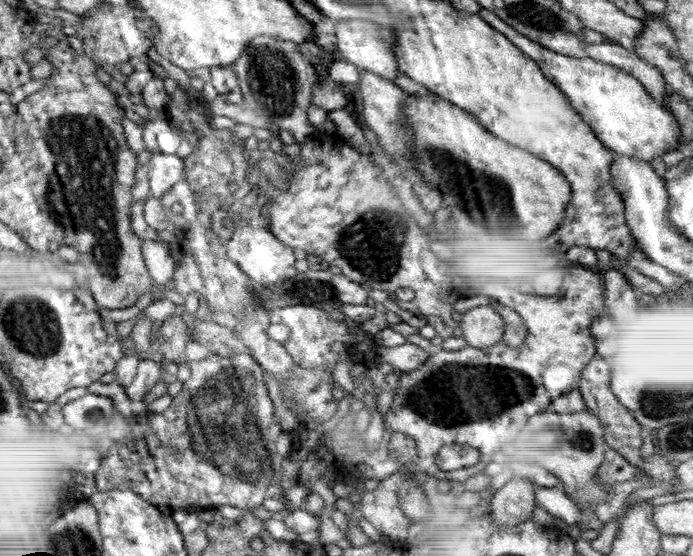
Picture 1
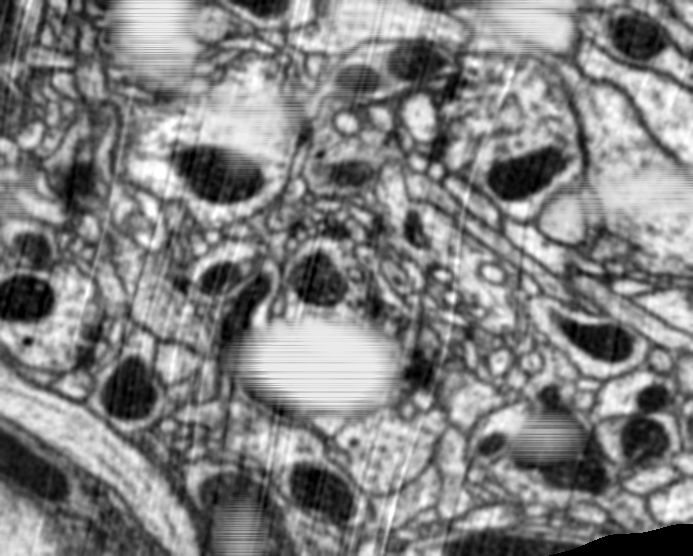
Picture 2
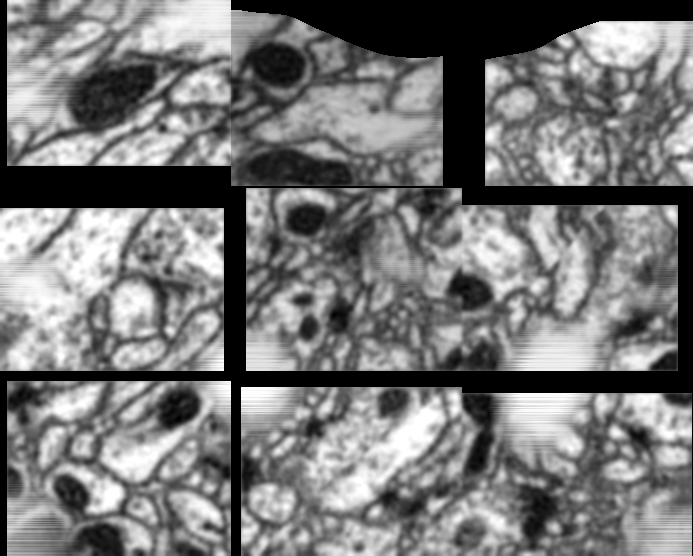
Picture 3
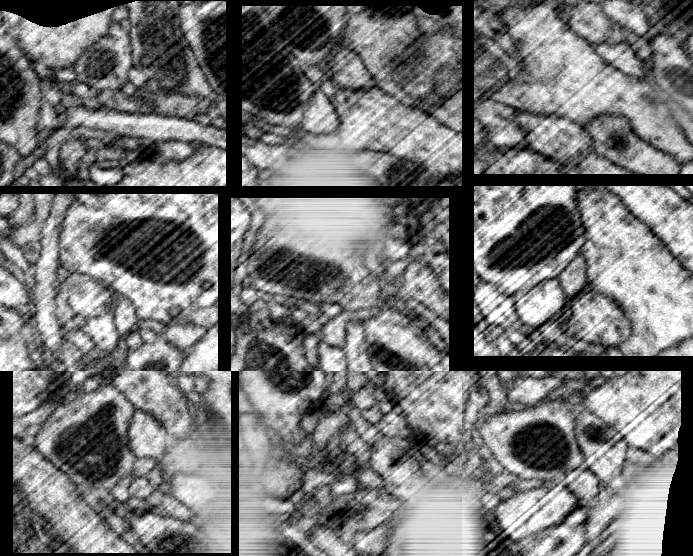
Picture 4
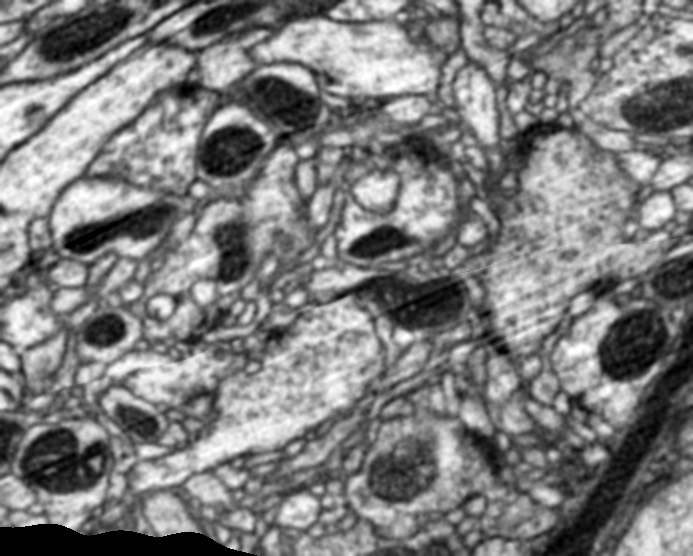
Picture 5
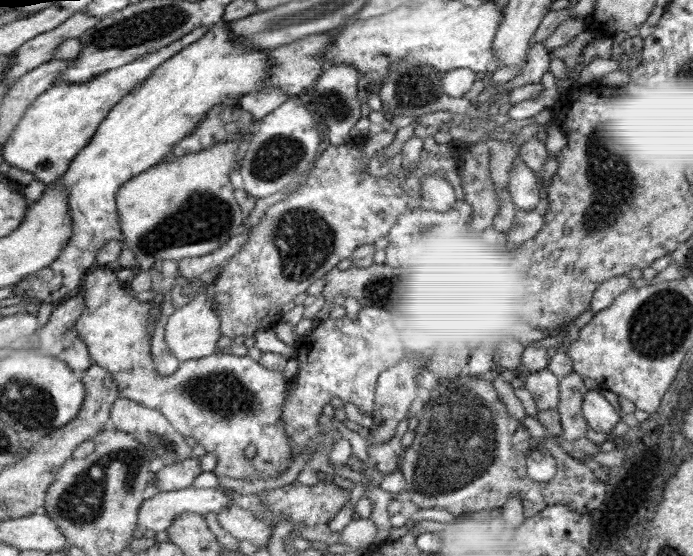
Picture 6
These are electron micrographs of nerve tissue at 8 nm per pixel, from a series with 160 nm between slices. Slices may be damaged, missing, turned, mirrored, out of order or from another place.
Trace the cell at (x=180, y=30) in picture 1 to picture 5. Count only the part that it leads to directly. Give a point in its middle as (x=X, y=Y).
(x=372, y=61)

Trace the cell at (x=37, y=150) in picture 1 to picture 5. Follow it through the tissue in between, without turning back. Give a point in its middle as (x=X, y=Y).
(x=560, y=232)

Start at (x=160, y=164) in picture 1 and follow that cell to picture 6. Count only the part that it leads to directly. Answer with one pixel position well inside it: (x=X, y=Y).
(x=525, y=189)

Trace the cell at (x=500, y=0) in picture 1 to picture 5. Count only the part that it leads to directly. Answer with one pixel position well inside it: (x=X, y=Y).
(x=68, y=43)

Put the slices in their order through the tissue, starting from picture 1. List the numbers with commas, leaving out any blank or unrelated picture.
1, 6, 5, 3, 2, 4

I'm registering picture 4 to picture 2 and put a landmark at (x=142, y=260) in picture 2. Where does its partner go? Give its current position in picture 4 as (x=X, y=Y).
(x=86, y=335)

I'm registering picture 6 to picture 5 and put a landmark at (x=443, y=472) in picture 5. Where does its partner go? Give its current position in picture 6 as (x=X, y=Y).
(x=486, y=461)

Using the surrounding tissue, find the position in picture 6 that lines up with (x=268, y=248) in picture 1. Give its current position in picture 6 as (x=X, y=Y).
(x=414, y=239)

